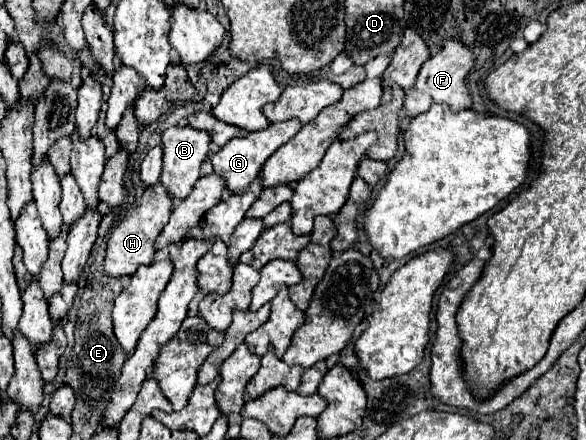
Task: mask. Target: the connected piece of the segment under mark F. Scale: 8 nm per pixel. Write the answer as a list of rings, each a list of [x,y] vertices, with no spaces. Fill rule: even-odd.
[[[447,40],[443,44],[443,48],[433,54],[429,60],[425,60],[425,66],[421,66],[421,72],[417,76],[417,84],[409,90],[405,90],[405,102],[403,102],[403,110],[405,116],[415,118],[421,112],[425,112],[433,102],[441,102],[441,104],[449,104],[449,108],[453,108],[455,112],[465,110],[471,106],[471,96],[467,92],[467,74],[475,64],[475,56],[469,48],[465,48],[461,42],[457,40]]]

